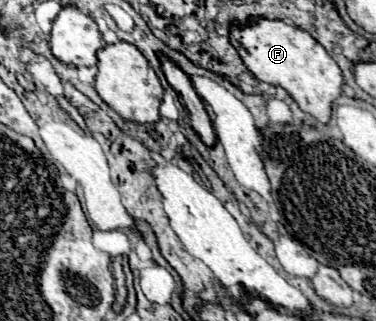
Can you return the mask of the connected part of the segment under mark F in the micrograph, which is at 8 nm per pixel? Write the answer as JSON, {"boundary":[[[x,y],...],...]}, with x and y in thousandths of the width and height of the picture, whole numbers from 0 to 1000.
{"boundary":[[[670,56],[665,81],[617,87],[612,131],[644,174],[654,212],[686,249],[750,268],[814,355],[835,361],[856,386],[878,380],[883,318],[915,280],[915,237],[878,168],[819,100],[766,81],[750,62]]]}

